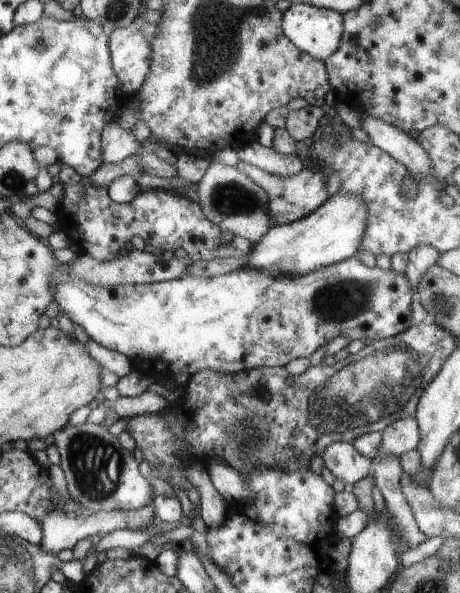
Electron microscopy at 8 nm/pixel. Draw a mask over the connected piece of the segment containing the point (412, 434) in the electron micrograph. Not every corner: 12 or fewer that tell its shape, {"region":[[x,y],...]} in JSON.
{"region":[[416,418],[382,430],[380,456],[415,450],[421,442]]}

